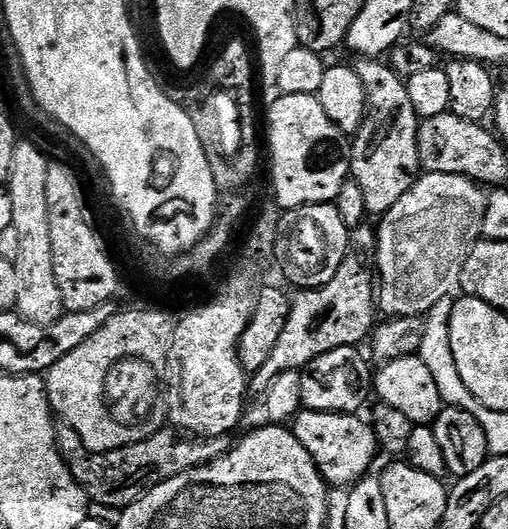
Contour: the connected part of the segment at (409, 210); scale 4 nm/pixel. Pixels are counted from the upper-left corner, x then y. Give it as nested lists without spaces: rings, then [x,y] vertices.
[[[424,174],[380,219],[375,227],[376,266],[378,271],[378,310],[385,319],[427,316],[438,300],[449,297],[457,289],[460,273],[473,246],[482,238],[482,224],[488,194],[471,178],[457,174]]]

